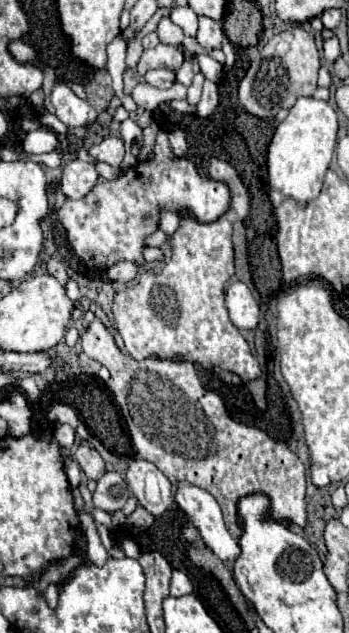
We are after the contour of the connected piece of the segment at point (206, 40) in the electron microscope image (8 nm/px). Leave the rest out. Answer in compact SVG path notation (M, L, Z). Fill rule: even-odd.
M200 16L200 28L196 32L196 40L204 48L222 48L222 40L226 38L222 22Z

